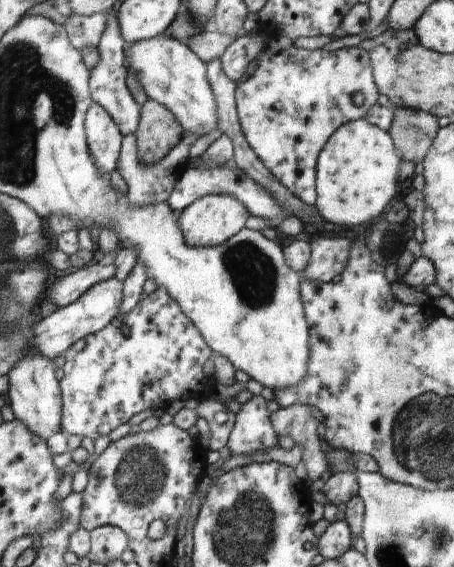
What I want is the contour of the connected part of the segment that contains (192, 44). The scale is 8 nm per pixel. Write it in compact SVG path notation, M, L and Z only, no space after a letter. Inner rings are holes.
M204 30L188 38L185 43L208 65L214 59L220 58L237 37L238 35L223 35Z

